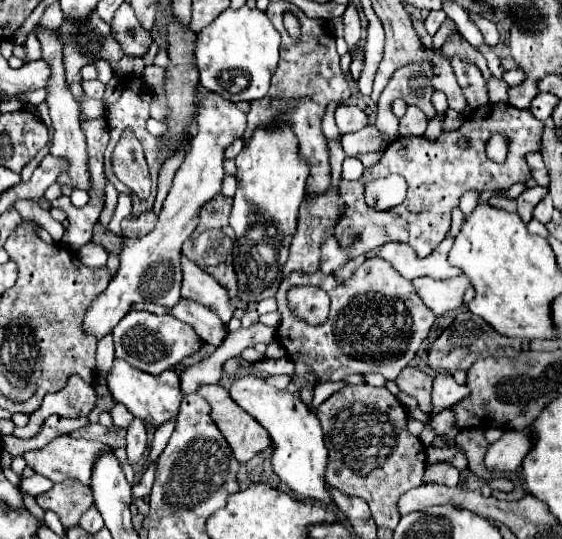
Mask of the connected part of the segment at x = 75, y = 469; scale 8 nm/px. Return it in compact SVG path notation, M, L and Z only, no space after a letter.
M59 436L55 438L49 446L41 448L41 450L31 450L27 452L23 458L27 460L27 466L31 466L37 474L53 480L53 482L63 482L67 478L79 480L83 486L91 486L91 472L93 466L97 462L97 456L101 456L103 452L113 452L111 446L103 444L103 442L93 442L93 440L75 440L71 436Z

